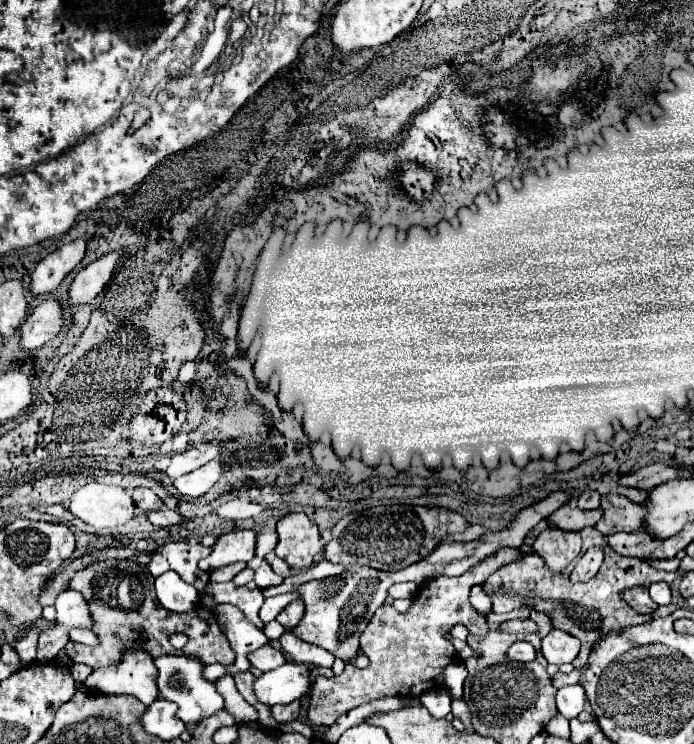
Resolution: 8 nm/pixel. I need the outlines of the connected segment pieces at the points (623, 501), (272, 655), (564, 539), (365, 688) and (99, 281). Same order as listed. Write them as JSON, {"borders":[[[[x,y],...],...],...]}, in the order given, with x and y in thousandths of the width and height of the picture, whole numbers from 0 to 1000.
{"borders":[[[[878,663],[869,667],[865,681],[869,684],[869,695],[857,706],[857,711],[866,714],[869,719],[883,719],[892,714],[915,716],[929,708],[932,684],[927,679],[906,673],[898,665]]],[[[379,867],[379,870],[367,872],[365,878],[356,880],[356,886],[359,886],[359,888],[365,891],[365,897],[373,899],[373,902],[390,902],[390,899],[399,899],[402,894],[411,891],[408,880],[405,880],[399,872],[393,872],[390,867]]],[[[785,711],[768,730],[768,741],[785,751],[797,770],[808,770],[837,741],[834,716],[808,716],[805,711]]],[[[725,735],[716,746],[702,749],[699,754],[687,757],[679,770],[667,770],[664,776],[630,776],[624,781],[618,781],[618,794],[607,794],[592,819],[586,824],[572,824],[569,819],[552,819],[546,816],[537,827],[537,832],[532,835],[529,845],[520,851],[520,870],[523,878],[532,883],[532,897],[529,899],[512,899],[509,894],[497,894],[497,902],[491,905],[491,910],[457,910],[451,918],[451,929],[448,929],[448,948],[445,948],[445,958],[442,966],[448,974],[468,974],[477,977],[488,961],[532,945],[537,940],[549,940],[549,937],[604,937],[612,929],[621,926],[633,926],[638,918],[638,902],[647,891],[656,888],[656,878],[653,878],[653,867],[641,859],[641,851],[656,840],[656,837],[667,837],[676,851],[682,853],[699,853],[702,851],[702,835],[696,827],[687,827],[687,821],[679,816],[676,810],[676,792],[682,786],[687,786],[687,781],[699,781],[713,765],[719,765],[719,759],[731,759],[733,754],[742,754],[745,749],[751,749],[748,738],[739,735]]],[[[169,335],[169,337],[154,340],[151,345],[143,345],[140,351],[125,356],[122,362],[117,362],[99,386],[97,410],[114,413],[114,410],[134,405],[154,383],[163,362],[174,345],[177,345],[177,335]]]]}

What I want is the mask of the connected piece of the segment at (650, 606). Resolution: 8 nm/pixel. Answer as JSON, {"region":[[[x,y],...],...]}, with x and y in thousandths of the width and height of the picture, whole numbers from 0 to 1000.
{"region":[[[932,789],[901,792],[901,808],[918,824],[941,824],[941,821],[947,821],[947,810],[935,802],[935,792]]]}

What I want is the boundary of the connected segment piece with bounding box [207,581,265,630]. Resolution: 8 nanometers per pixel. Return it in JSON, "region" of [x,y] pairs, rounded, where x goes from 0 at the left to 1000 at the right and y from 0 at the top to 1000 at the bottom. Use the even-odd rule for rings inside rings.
{"region":[[[367,781],[356,784],[356,786],[336,786],[336,784],[301,784],[301,792],[298,797],[310,800],[310,808],[316,810],[331,810],[341,813],[353,827],[356,832],[365,837],[373,845],[379,847],[380,837],[373,831],[373,820],[380,810],[382,802],[376,797],[376,792],[367,786]],[[316,789],[318,789],[318,797],[316,797]],[[318,800],[318,805],[316,805]]]}

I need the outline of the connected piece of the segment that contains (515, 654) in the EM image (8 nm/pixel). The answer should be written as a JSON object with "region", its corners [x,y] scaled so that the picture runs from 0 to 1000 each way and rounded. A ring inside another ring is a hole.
{"region":[[[745,862],[736,872],[733,872],[733,883],[739,888],[748,888],[748,891],[759,891],[759,888],[768,888],[771,883],[771,872],[765,864],[756,864],[756,862]]]}

